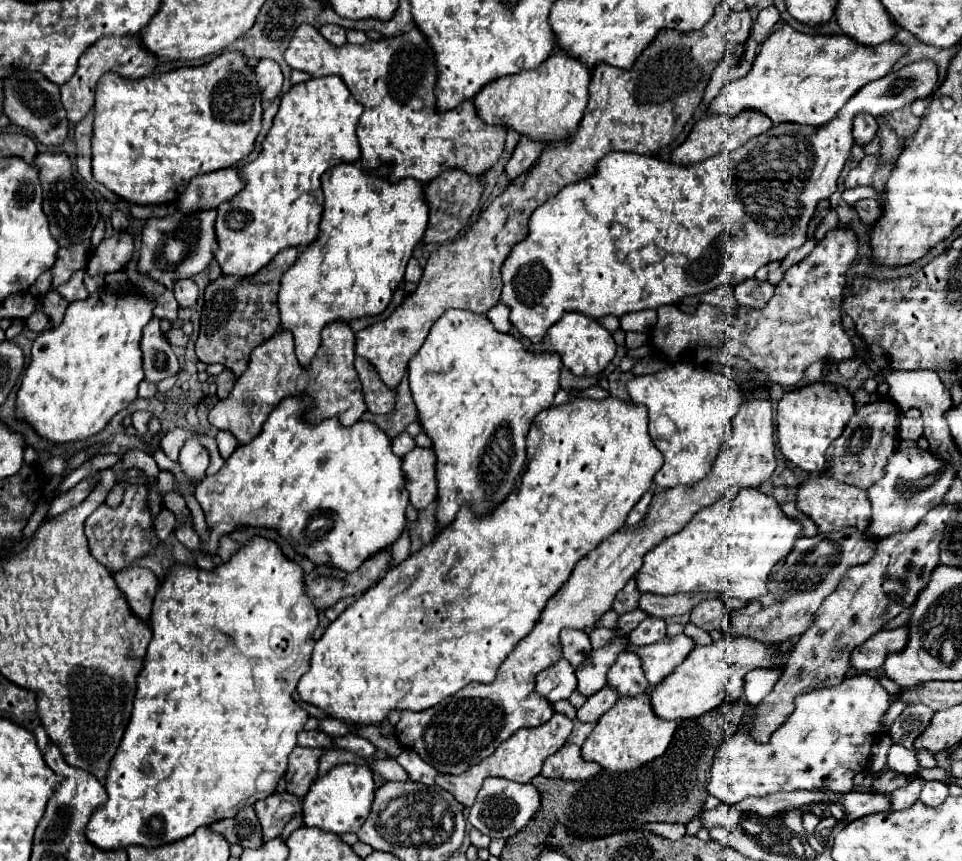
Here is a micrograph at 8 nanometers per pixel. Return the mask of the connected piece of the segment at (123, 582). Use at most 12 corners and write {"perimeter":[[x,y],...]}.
{"perimeter":[[146,567],[114,573],[130,609],[148,619],[158,589]]}

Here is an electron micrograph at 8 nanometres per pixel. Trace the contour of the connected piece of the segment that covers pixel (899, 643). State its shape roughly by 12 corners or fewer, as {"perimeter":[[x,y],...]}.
{"perimeter":[[906,627],[878,631],[852,651],[856,671],[880,669],[902,651]]}

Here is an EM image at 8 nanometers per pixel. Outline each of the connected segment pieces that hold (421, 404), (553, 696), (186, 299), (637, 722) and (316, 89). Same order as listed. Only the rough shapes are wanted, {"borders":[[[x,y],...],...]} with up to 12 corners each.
{"borders":[[[452,309],[408,363],[448,525],[488,513],[560,355]],[[560,659],[536,679],[536,693],[548,703],[568,699],[578,679]],[[192,279],[176,283],[174,295],[180,307],[192,307],[198,287]],[[650,693],[620,697],[598,719],[582,757],[614,773],[668,749],[678,721]],[[338,75],[282,97],[216,261],[254,275],[310,245],[320,177],[360,159],[364,107]]]}

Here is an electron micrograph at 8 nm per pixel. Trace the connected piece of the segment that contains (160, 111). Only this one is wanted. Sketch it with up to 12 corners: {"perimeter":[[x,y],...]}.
{"perimeter":[[240,51],[98,81],[92,175],[138,205],[246,159]]}

